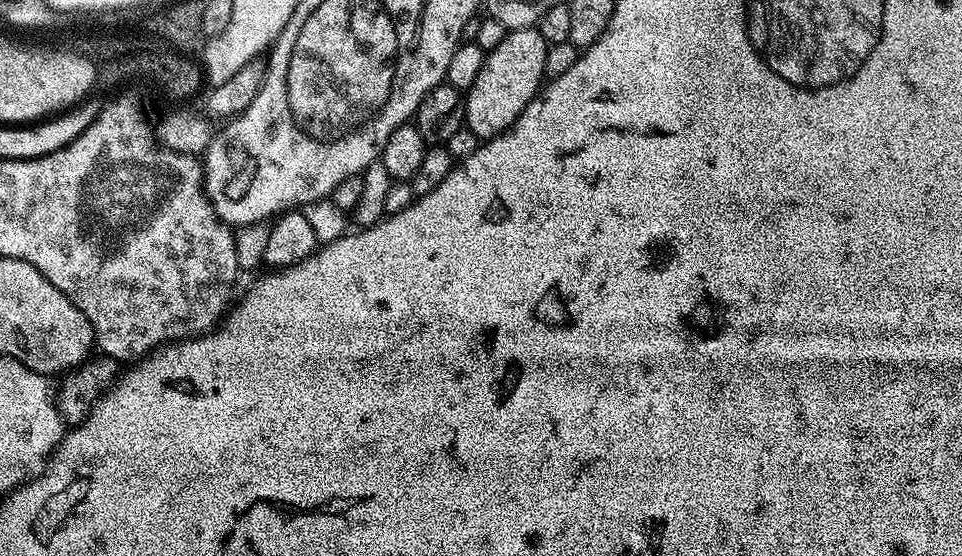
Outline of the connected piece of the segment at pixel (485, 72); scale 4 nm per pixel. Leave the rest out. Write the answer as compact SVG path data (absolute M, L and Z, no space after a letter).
M535 26L508 31L506 38L486 53L482 70L478 70L478 78L474 78L474 86L468 88L462 100L464 123L481 141L502 134L541 91L548 45L539 27Z

